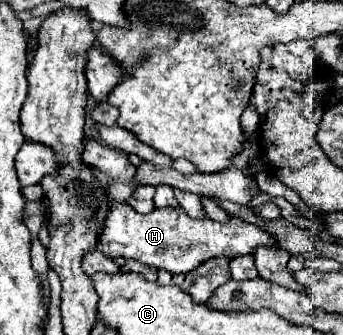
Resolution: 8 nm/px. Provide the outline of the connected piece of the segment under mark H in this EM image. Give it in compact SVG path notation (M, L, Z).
M112 202L106 214L106 228L102 228L102 236L98 238L98 248L110 258L126 258L140 260L146 266L154 266L166 272L192 272L198 264L206 262L214 256L236 258L242 254L252 254L256 246L276 246L266 230L256 224L244 222L240 218L232 218L226 224L214 220L196 220L190 218L182 208L154 208L150 214L138 214L126 202Z

